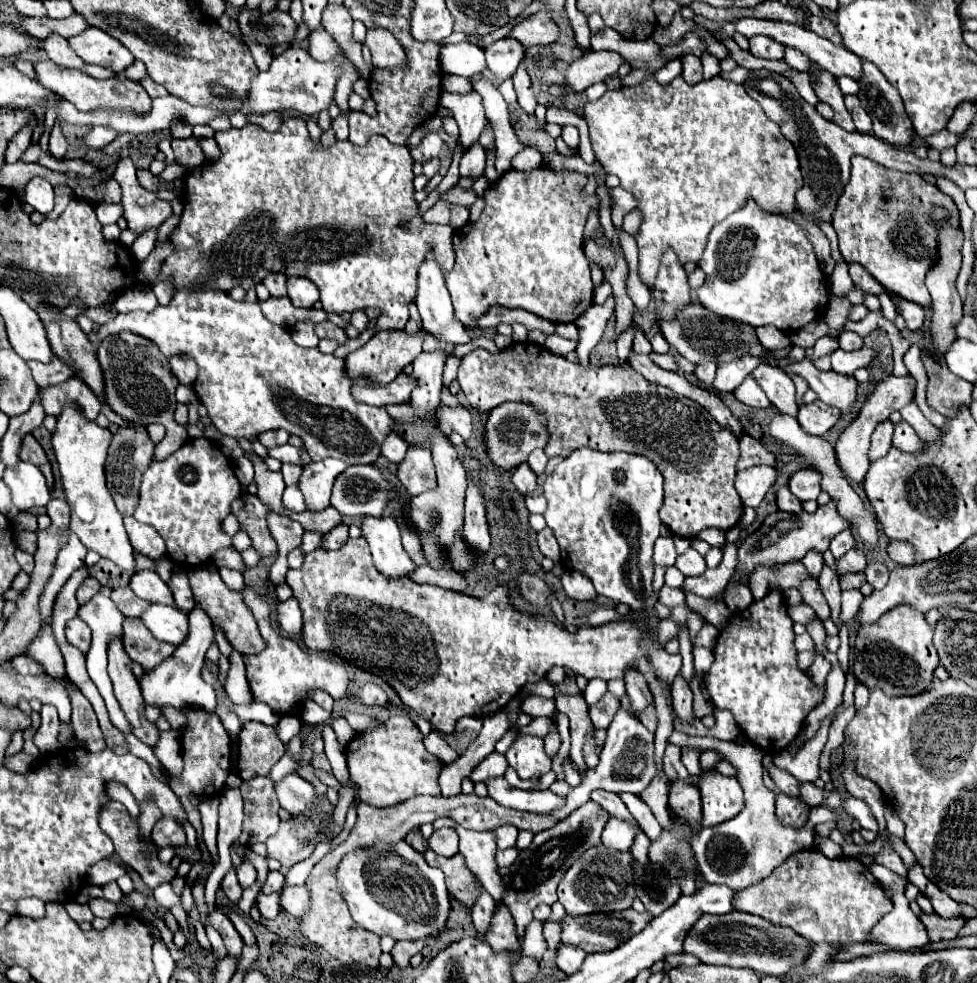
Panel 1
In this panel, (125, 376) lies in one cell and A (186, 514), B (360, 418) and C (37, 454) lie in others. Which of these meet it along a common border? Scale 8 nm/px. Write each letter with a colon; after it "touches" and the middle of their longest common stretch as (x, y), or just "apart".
A: touches (172, 452)
B: touches (141, 336)
C: apart

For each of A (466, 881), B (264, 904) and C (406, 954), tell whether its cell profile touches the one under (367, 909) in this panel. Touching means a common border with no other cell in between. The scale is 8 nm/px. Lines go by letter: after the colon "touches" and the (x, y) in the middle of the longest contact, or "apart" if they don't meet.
A: touches (441, 870)
B: apart
C: touches (411, 940)

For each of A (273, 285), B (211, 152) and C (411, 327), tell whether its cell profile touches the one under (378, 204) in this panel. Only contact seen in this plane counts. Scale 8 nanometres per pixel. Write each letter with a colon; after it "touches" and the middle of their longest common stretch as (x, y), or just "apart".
A: touches (274, 273)
B: touches (219, 150)
C: touches (408, 314)

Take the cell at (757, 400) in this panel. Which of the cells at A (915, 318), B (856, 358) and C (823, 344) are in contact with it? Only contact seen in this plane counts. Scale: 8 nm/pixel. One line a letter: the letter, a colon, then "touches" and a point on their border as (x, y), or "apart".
A: apart
B: apart
C: apart

